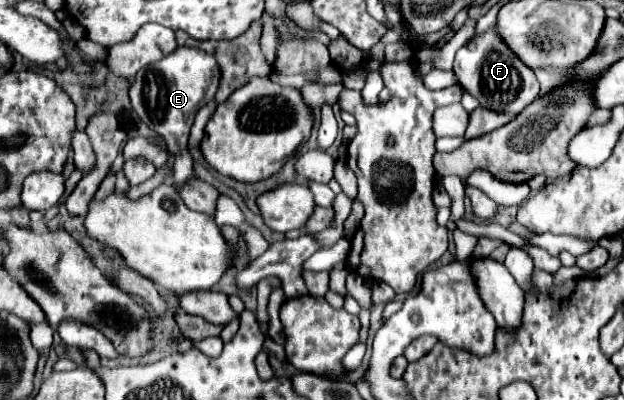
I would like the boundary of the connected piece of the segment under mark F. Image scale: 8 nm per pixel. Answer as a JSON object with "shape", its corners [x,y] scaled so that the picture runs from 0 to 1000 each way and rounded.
{"shape":[[[795,63],[782,78],[760,88],[728,148],[728,183],[737,198],[737,213],[769,253],[772,268],[814,268],[817,283],[833,283],[846,258],[853,258],[862,233],[865,213],[859,203],[856,178],[840,163],[830,138],[808,108]]]}

